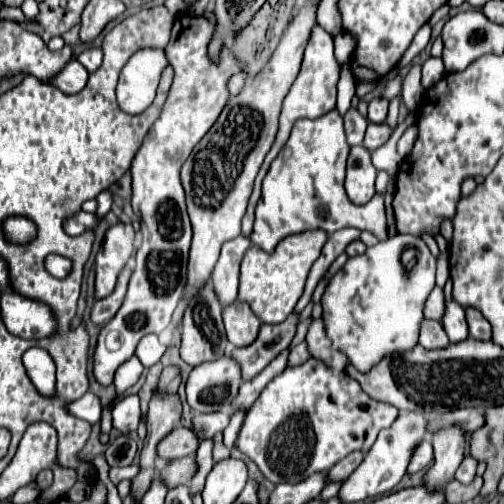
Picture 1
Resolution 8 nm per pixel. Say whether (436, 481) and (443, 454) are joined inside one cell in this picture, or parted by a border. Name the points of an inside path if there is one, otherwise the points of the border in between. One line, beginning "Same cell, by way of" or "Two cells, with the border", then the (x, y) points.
Same cell, by way of (441, 468)

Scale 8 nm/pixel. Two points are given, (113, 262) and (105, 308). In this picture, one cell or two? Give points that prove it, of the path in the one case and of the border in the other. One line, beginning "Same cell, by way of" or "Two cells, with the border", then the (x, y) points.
Two cells, with the border (97, 300), (104, 299), (104, 297), (107, 297), (114, 291), (118, 275), (127, 265), (129, 258), (135, 256)

